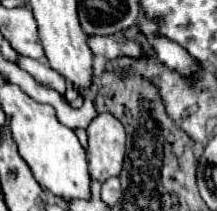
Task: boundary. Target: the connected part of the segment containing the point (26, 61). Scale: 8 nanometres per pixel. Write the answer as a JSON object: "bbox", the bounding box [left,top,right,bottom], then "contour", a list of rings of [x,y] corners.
{"bbox":[17,55,66,95],"contour":[[[19,55],[17,64],[20,68],[27,70],[29,74],[32,74],[39,85],[55,89],[61,95],[65,93],[66,82],[64,78],[51,69],[48,64],[45,64],[44,61],[34,60]]]}

